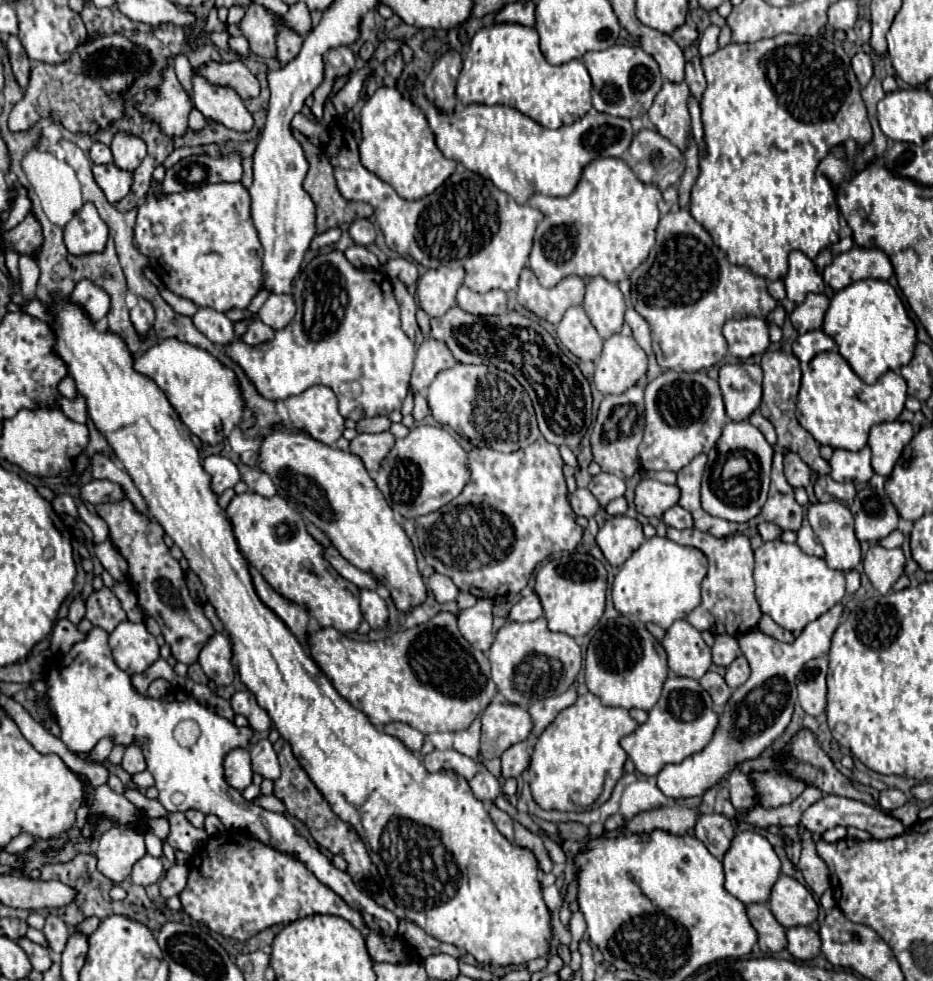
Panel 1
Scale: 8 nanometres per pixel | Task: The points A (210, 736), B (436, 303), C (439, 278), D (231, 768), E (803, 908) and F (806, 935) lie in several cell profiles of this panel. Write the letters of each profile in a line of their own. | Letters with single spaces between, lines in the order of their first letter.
A
B C
D
E
F

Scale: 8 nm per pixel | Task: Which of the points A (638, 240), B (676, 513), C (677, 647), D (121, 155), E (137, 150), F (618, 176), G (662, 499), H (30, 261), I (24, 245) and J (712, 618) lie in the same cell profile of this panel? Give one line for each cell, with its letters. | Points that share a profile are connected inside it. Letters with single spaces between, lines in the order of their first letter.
A F
B
C
D E
G
H
I
J

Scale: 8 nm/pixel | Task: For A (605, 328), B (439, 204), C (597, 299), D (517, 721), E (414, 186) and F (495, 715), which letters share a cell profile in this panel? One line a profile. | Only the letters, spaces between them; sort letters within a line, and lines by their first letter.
A C
B
D F
E

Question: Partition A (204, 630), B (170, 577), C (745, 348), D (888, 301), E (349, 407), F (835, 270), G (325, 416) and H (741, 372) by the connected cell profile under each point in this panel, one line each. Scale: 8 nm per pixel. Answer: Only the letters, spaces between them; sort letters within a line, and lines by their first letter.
A B
C
D
E
F
G
H

